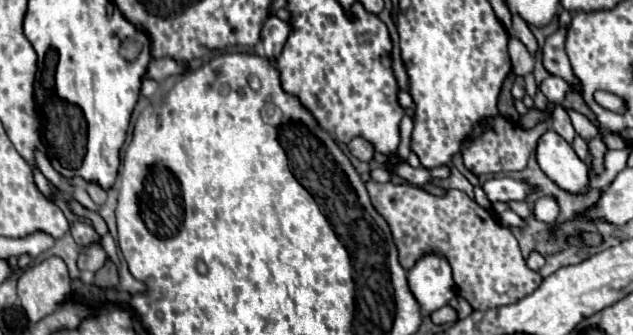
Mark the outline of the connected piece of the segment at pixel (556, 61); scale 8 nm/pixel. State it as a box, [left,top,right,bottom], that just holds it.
[542,27,580,91]

